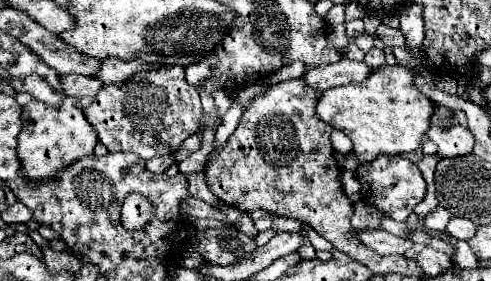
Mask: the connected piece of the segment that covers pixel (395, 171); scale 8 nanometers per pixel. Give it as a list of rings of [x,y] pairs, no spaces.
[[[379,155],[379,159],[357,169],[357,179],[363,187],[363,197],[395,221],[407,221],[407,217],[413,213],[415,205],[421,203],[425,197],[425,179],[423,179],[419,167],[399,155],[393,155],[393,157]]]

